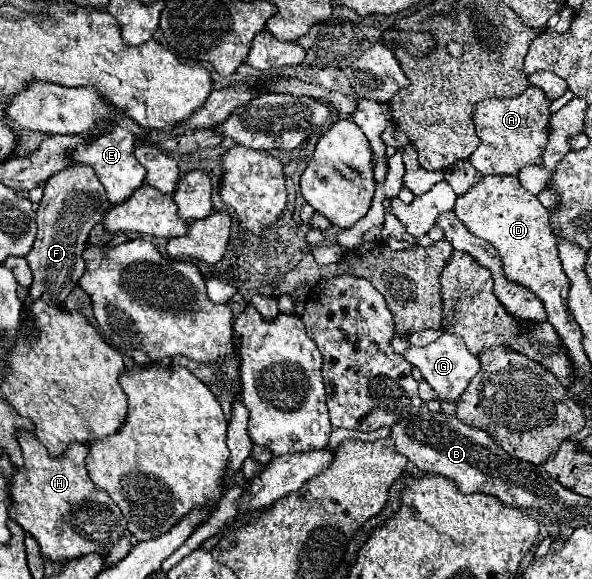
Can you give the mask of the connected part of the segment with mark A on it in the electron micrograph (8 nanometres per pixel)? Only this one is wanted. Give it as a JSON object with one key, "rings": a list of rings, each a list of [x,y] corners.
{"rings":[[[529,87],[523,95],[513,99],[487,99],[481,101],[473,111],[473,121],[477,135],[481,139],[479,147],[469,157],[471,165],[481,175],[513,175],[517,177],[525,165],[541,165],[543,151],[547,147],[547,125],[551,117],[551,101],[545,97],[543,89]]]}

